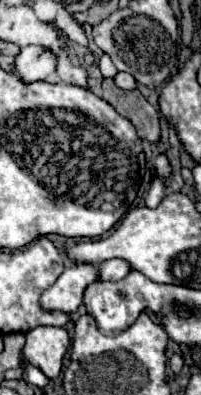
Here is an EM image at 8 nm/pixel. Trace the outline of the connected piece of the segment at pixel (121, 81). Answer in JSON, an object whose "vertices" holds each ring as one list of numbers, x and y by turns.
{"vertices":[[118,72,118,76,114,78,114,82,122,90,134,90,134,88,138,88,138,82,134,80,134,76,130,76,126,72]]}

